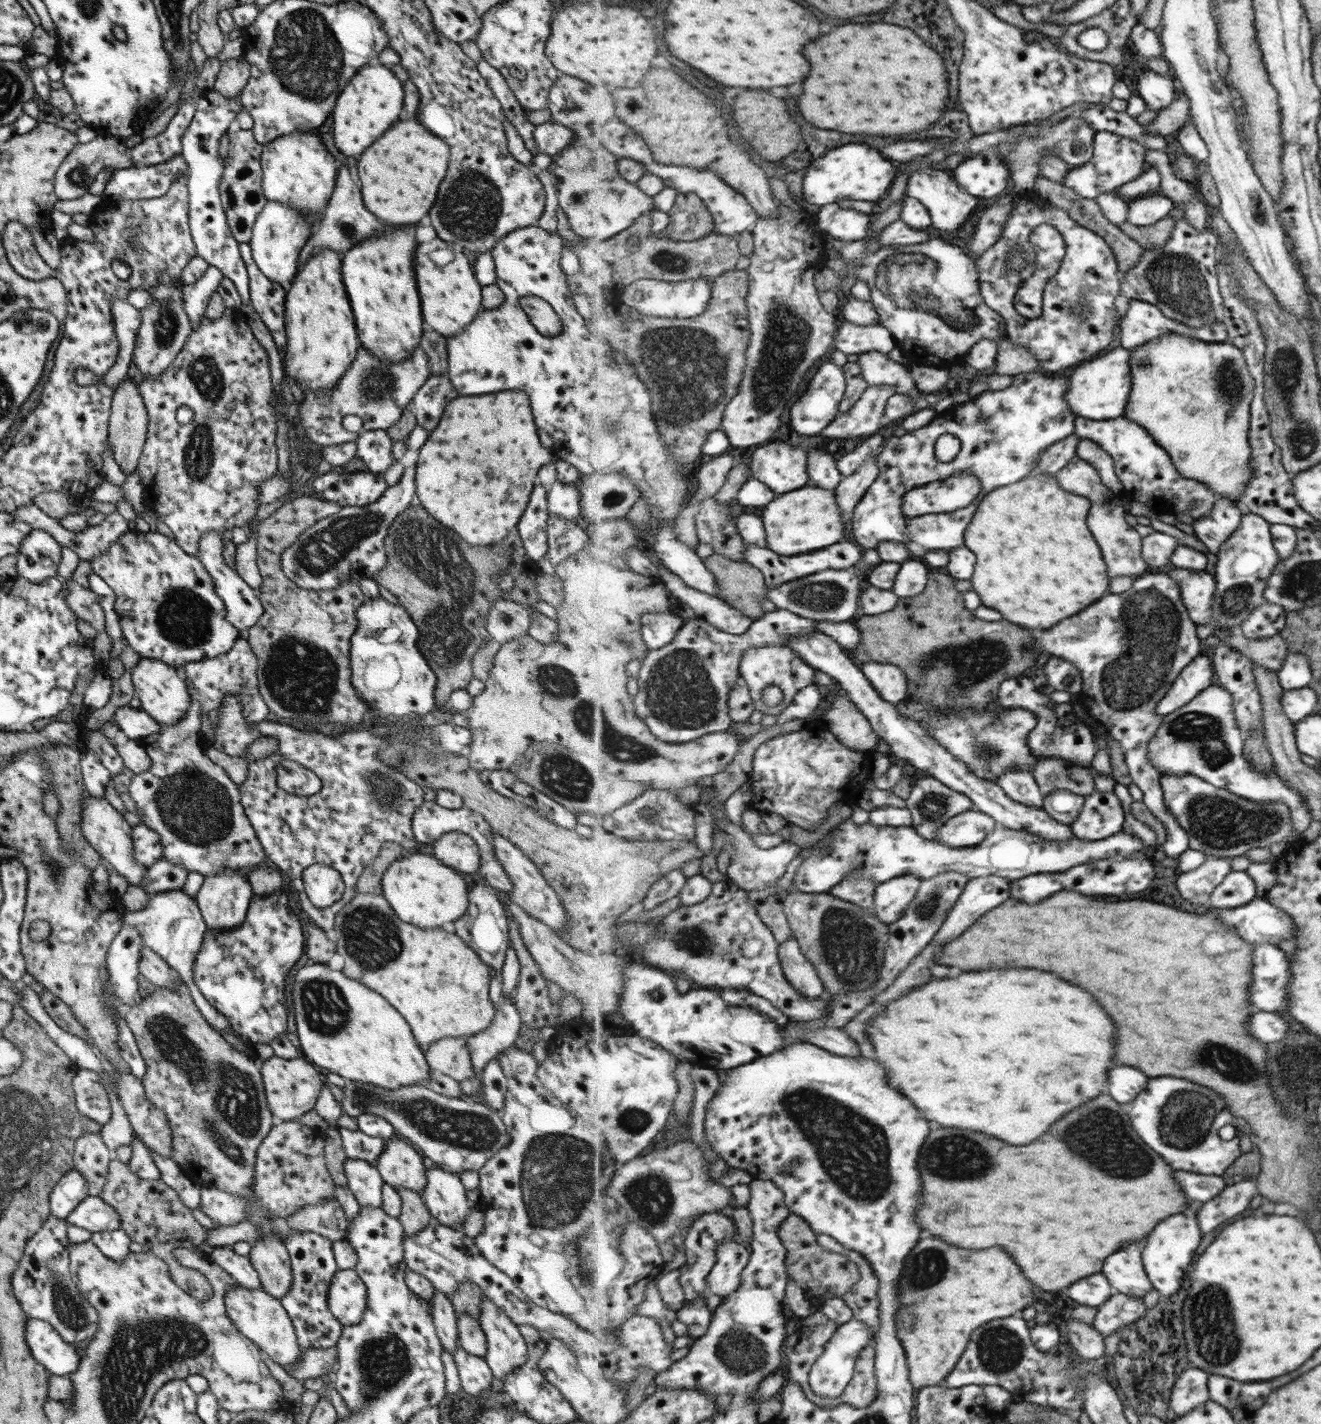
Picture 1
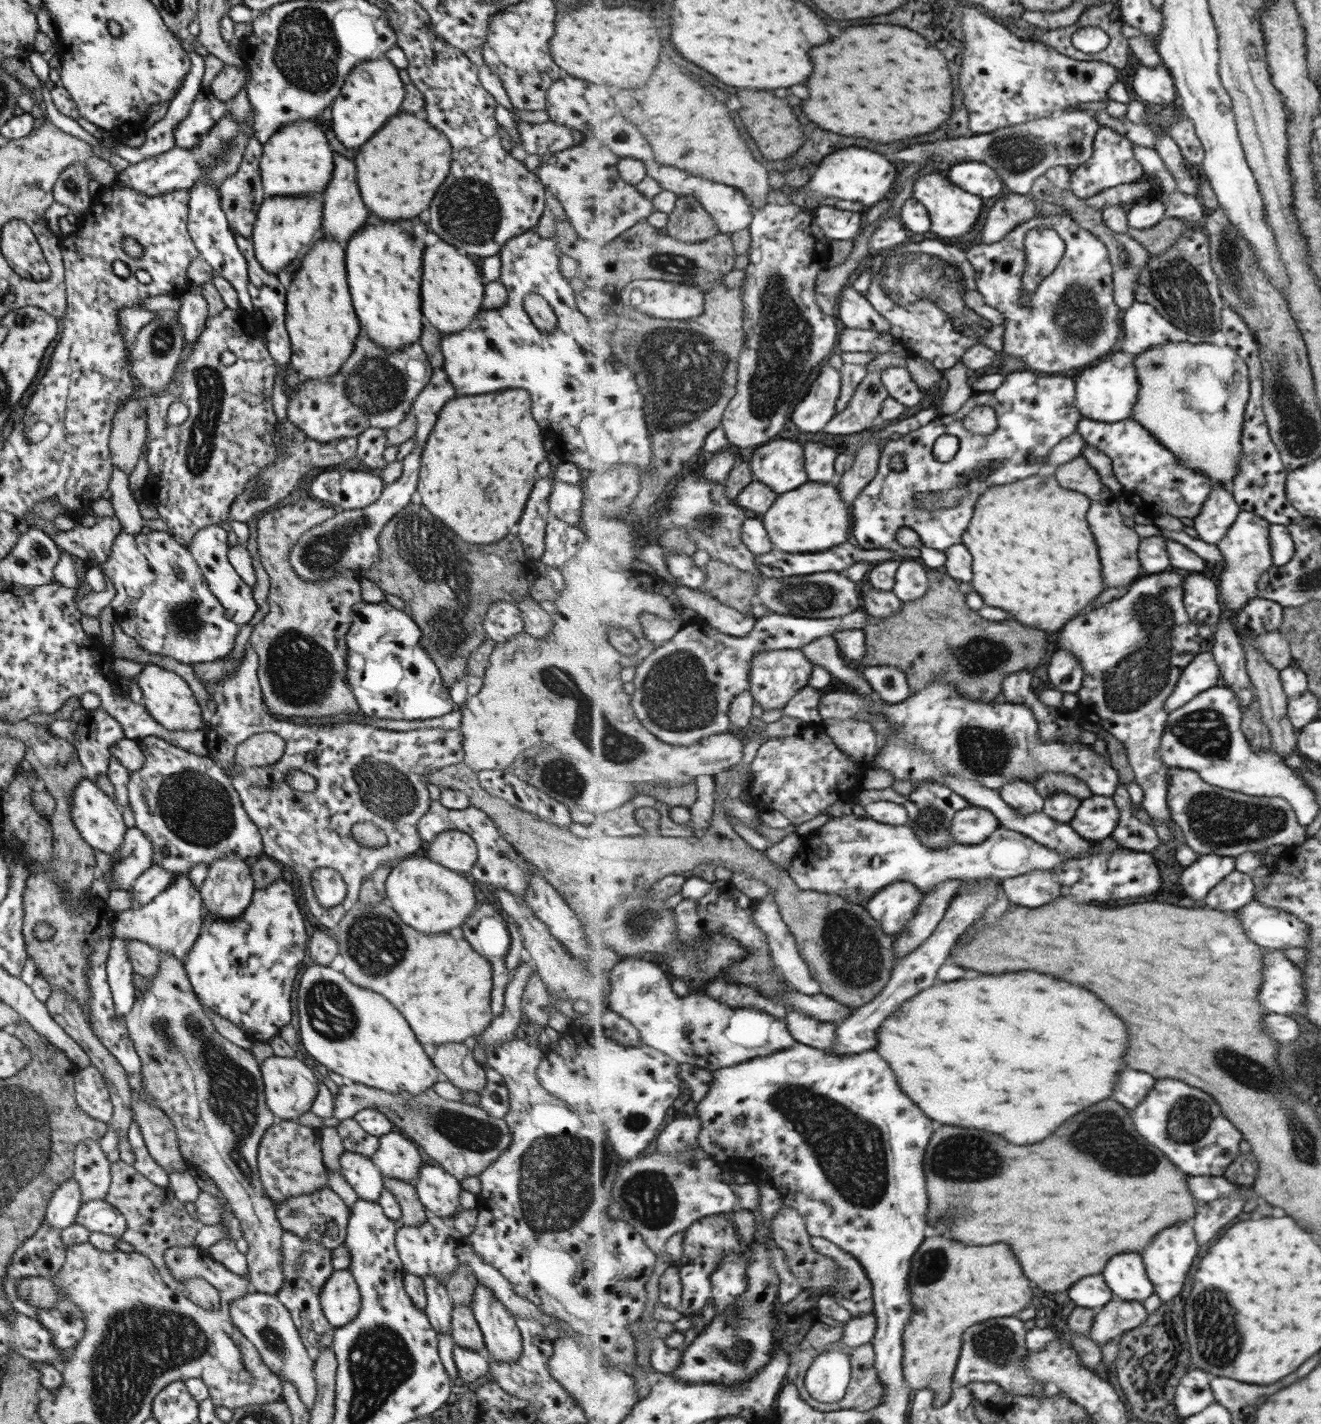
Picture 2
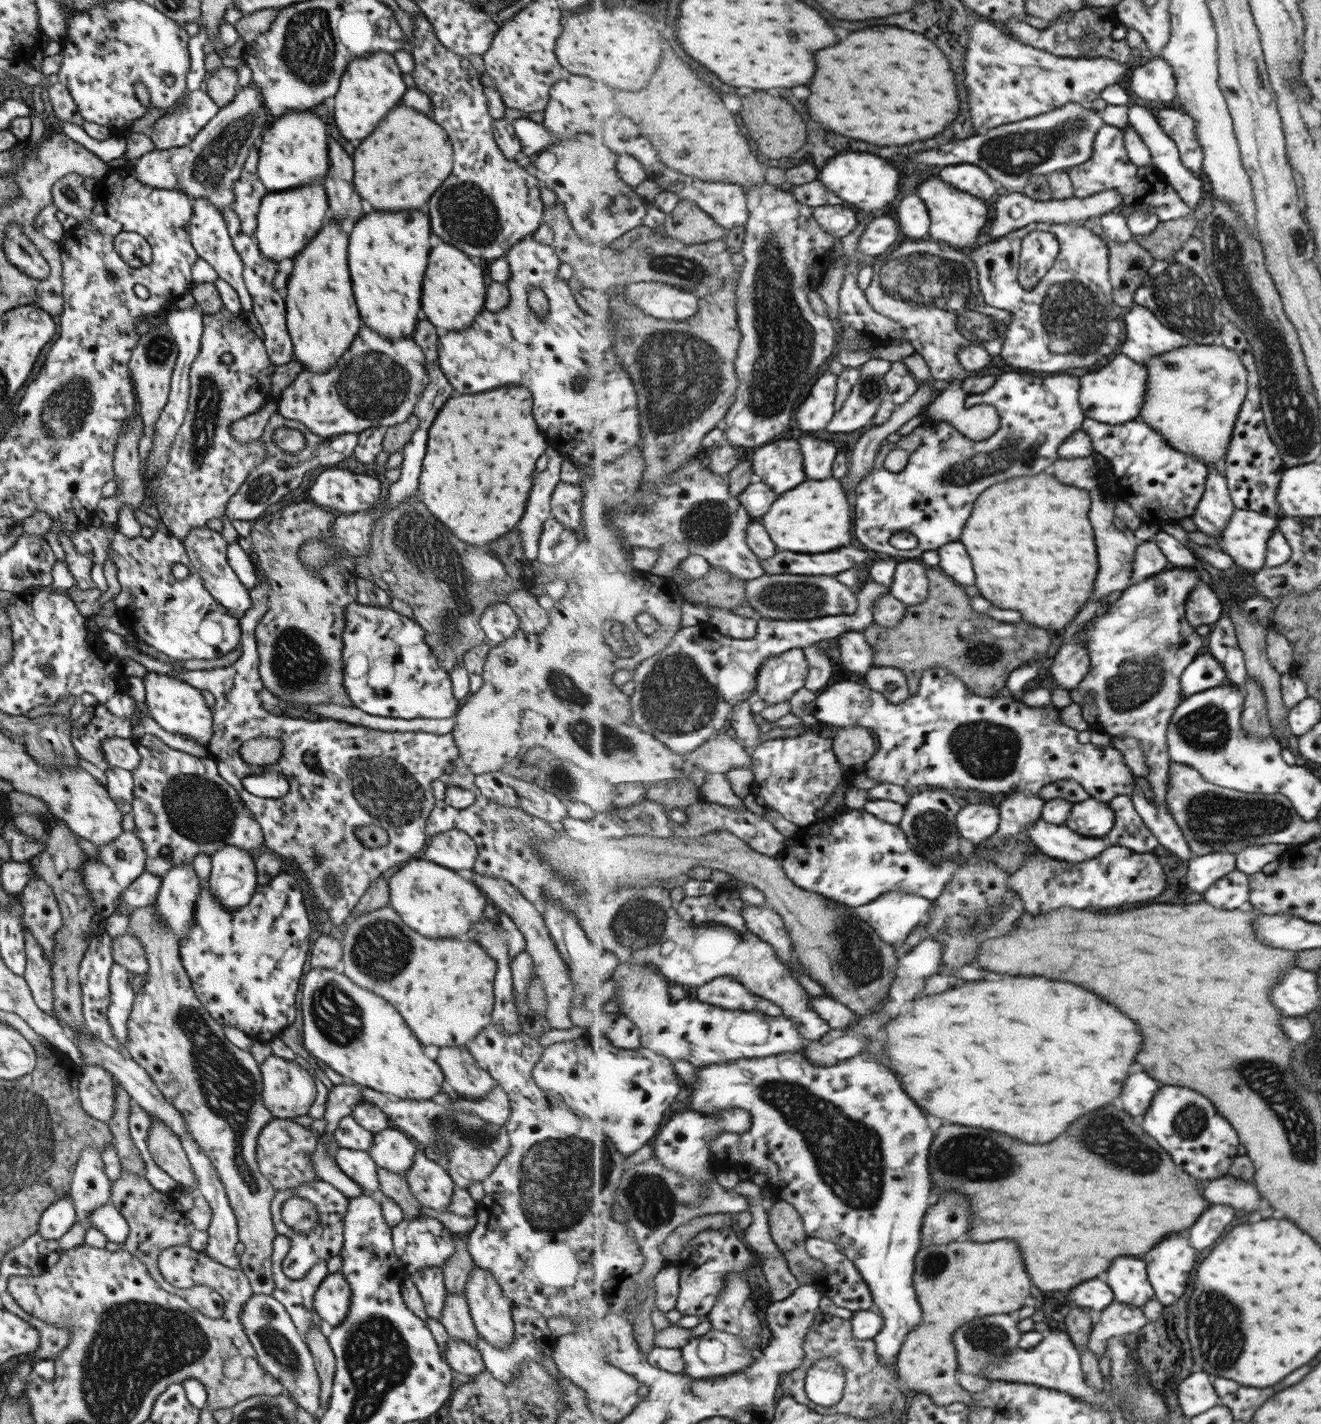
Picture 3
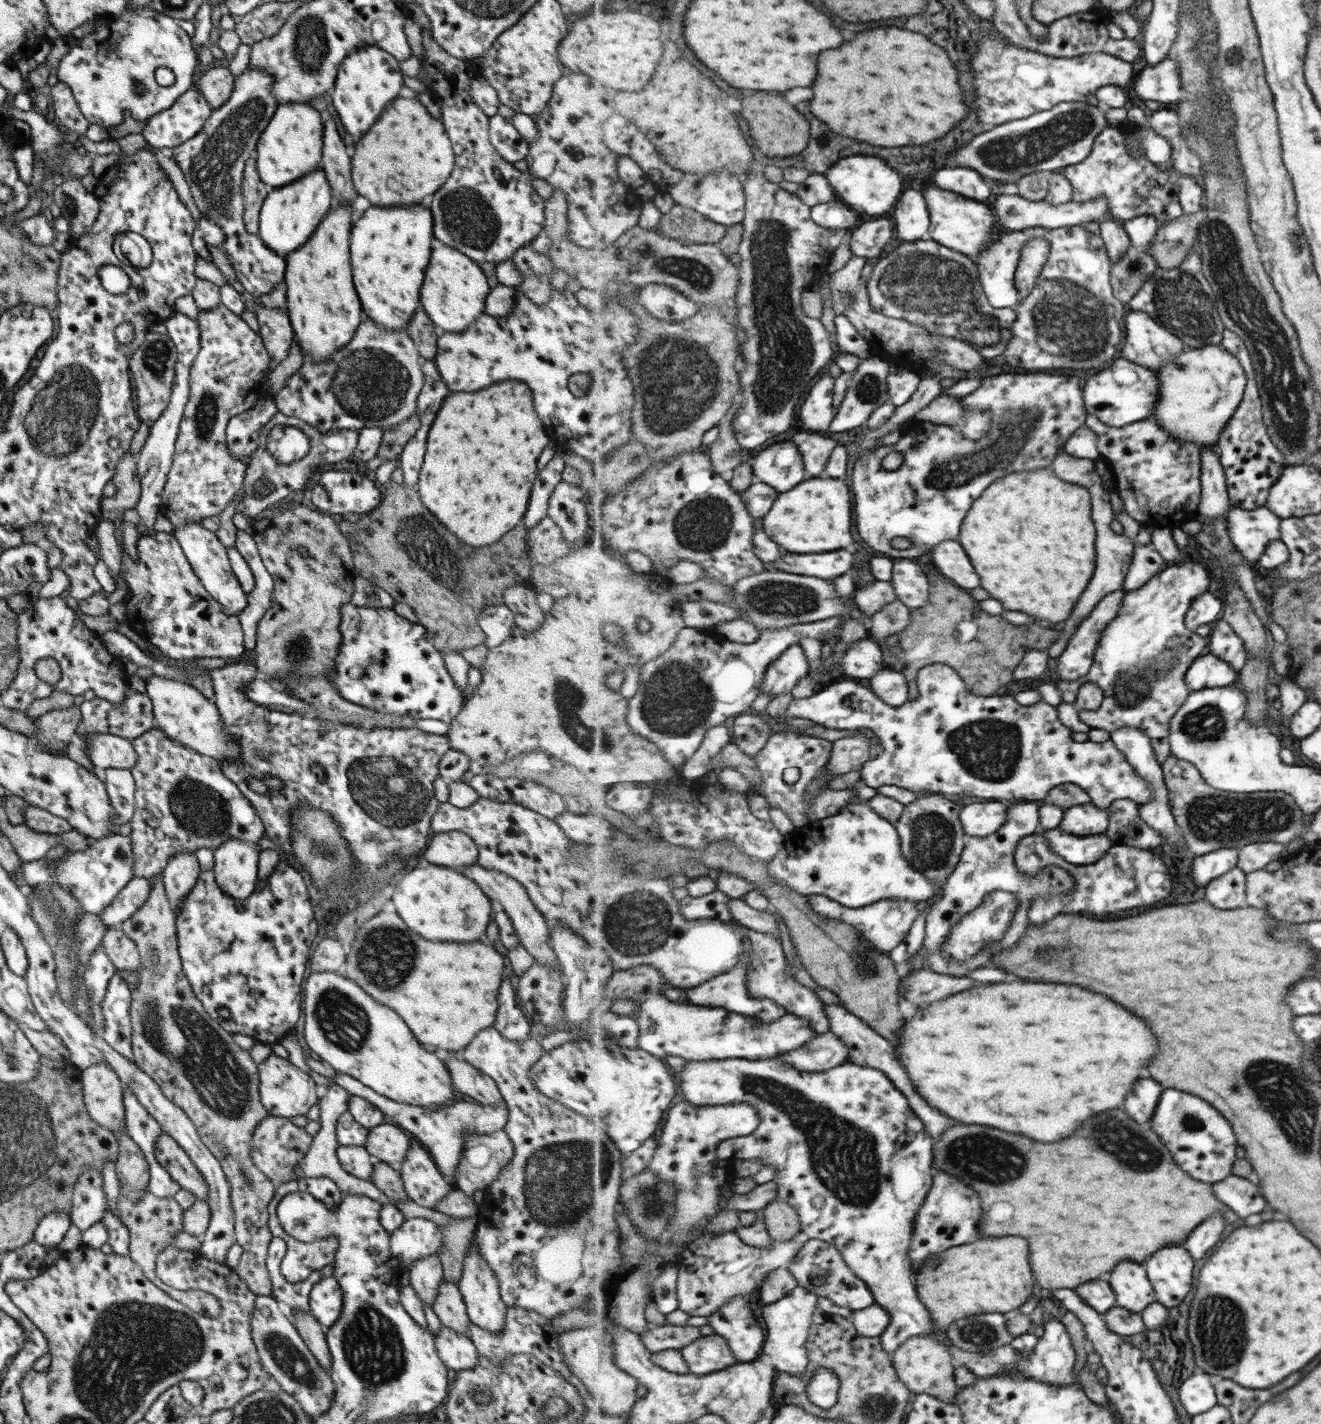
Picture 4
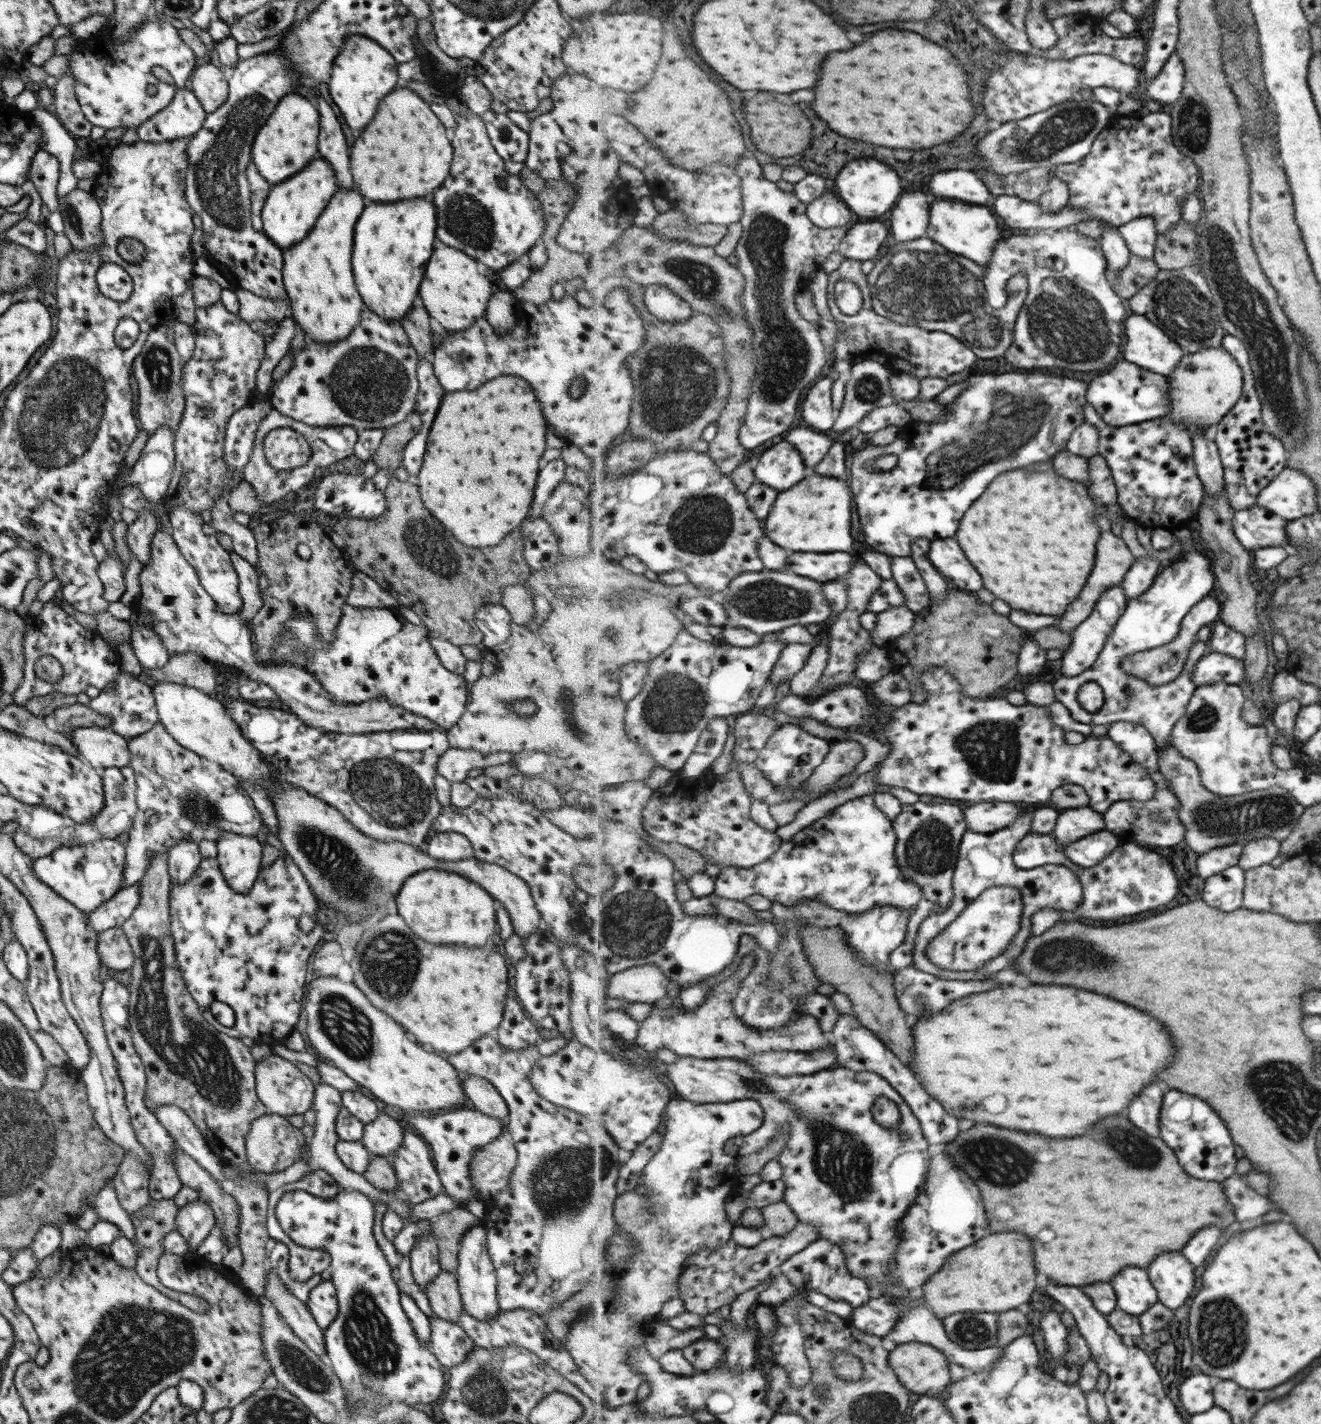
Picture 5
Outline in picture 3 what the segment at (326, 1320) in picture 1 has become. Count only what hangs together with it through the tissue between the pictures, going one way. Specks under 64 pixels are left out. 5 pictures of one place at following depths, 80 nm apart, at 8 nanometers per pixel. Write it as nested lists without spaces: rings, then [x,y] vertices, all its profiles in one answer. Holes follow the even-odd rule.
[[[275,1235],[271,1245],[271,1272],[273,1277],[273,1290],[270,1294],[277,1302],[280,1302],[284,1309],[287,1311],[287,1314],[290,1316],[292,1323],[296,1326],[297,1332],[302,1336],[304,1340],[304,1336],[308,1331],[309,1327],[317,1327],[320,1330],[320,1320],[315,1312],[315,1309],[312,1305],[312,1296],[315,1292],[317,1286],[320,1285],[321,1280],[328,1275],[326,1269],[326,1261],[318,1260],[307,1270],[307,1274],[303,1276],[303,1278],[299,1278],[299,1280],[289,1280],[282,1273],[281,1270],[281,1261],[286,1257],[286,1252],[289,1250],[288,1238],[286,1236]]]

